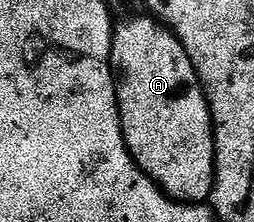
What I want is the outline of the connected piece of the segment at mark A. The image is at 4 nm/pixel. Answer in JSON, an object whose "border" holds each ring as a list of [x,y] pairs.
{"border":[[[146,17],[127,18],[124,22],[116,21],[113,26],[115,39],[111,42],[111,64],[117,79],[115,95],[119,98],[119,119],[127,150],[168,198],[203,204],[210,199],[215,187],[215,128],[211,110],[181,40],[158,18]]]}

